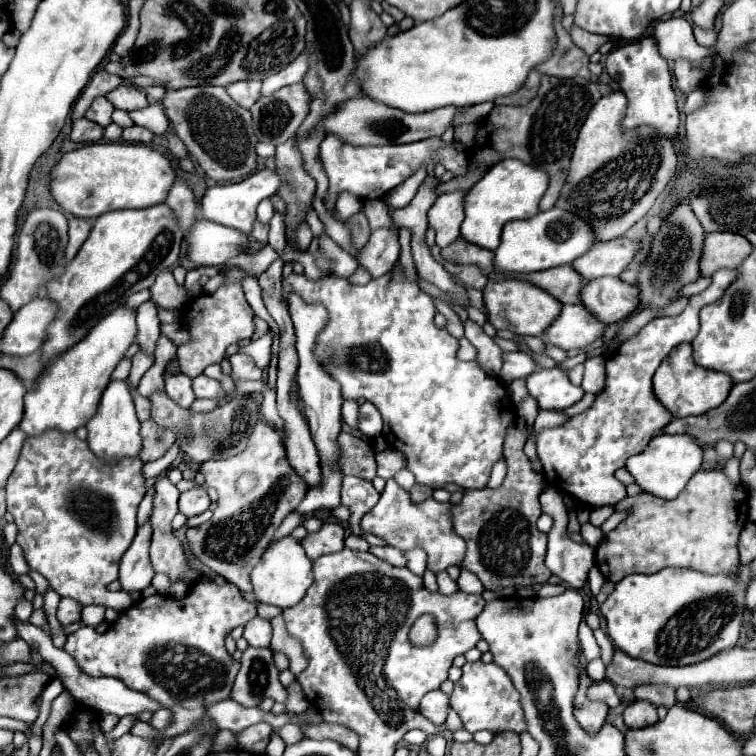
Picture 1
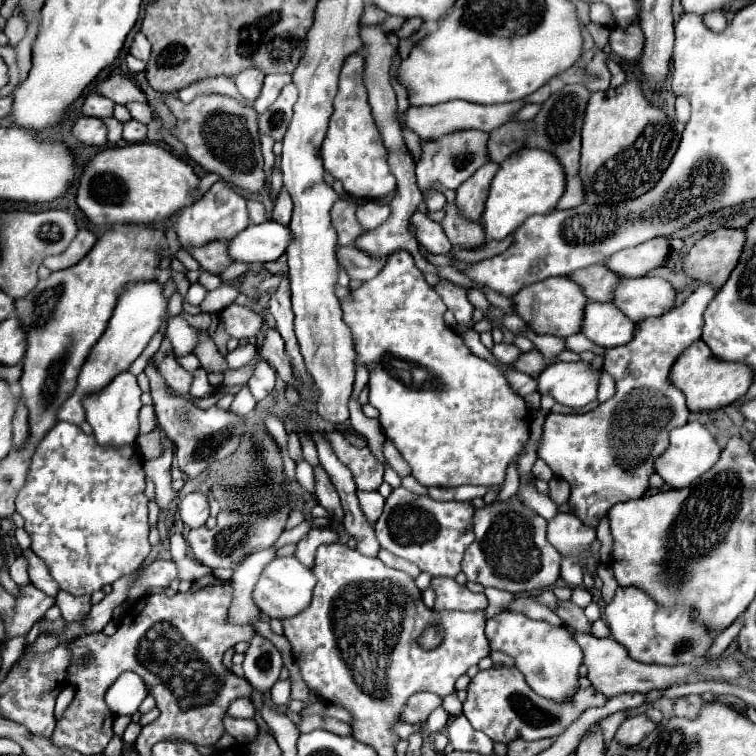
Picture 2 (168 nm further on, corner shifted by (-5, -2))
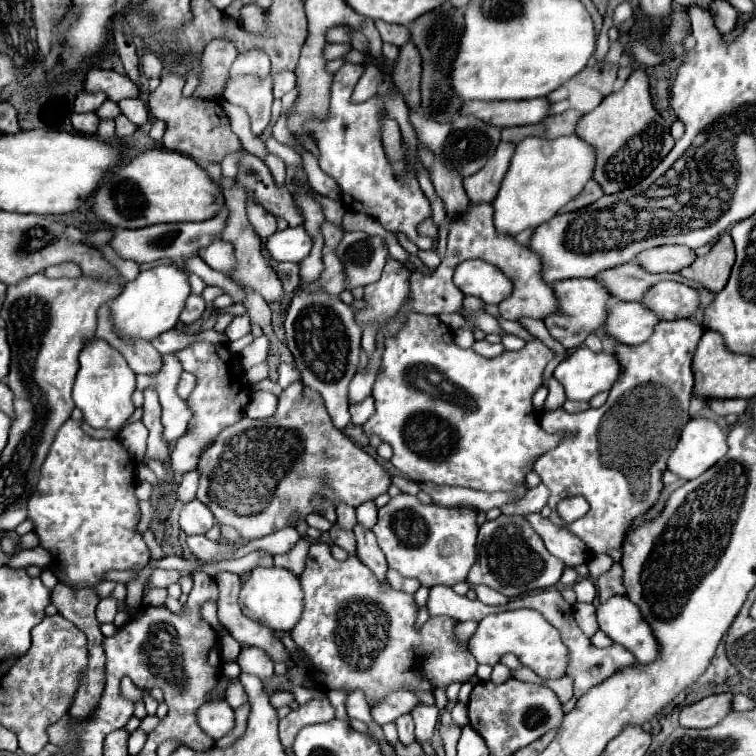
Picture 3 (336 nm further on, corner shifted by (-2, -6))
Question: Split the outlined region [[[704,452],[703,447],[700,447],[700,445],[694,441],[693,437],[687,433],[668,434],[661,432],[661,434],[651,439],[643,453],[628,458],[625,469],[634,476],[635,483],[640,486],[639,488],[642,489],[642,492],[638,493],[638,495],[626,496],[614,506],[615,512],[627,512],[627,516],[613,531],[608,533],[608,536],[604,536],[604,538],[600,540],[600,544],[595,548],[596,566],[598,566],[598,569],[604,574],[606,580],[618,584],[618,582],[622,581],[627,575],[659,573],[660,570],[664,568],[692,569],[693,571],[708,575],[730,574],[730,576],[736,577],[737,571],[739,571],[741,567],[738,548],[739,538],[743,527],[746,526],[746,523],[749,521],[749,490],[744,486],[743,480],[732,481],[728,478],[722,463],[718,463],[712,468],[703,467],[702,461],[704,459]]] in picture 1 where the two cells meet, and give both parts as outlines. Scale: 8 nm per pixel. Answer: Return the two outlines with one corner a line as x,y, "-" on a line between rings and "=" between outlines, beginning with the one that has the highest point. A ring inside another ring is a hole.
663,433
654,436
643,453
629,457
625,469
634,476
642,492
651,493
662,499
676,499
685,489
692,476
703,467
703,447
687,433
=
722,463
712,468
699,469
676,499
662,499
646,492
626,496
614,506
614,510
627,512
627,516
596,546
596,566
606,580
615,584
627,575
659,573
664,568
692,569
708,575
730,574
736,577
741,567
739,538
749,521
748,499
749,490
744,486
743,480
732,481
728,478

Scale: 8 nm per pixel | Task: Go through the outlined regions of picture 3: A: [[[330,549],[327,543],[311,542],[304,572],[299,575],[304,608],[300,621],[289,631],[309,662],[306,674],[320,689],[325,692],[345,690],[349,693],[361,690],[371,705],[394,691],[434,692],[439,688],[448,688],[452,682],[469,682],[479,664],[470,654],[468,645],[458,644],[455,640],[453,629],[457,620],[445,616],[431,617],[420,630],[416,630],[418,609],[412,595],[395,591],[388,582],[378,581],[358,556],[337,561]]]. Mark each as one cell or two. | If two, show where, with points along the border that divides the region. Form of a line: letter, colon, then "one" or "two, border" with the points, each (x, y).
A: one

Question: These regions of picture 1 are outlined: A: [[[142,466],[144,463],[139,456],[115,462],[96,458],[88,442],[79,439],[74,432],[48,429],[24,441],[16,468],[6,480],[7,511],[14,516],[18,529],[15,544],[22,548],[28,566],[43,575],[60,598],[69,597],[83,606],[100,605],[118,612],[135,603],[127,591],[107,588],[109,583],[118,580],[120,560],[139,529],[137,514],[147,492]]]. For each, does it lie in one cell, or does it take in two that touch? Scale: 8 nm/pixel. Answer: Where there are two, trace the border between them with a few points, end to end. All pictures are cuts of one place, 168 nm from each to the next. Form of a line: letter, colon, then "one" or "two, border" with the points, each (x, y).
A: one

